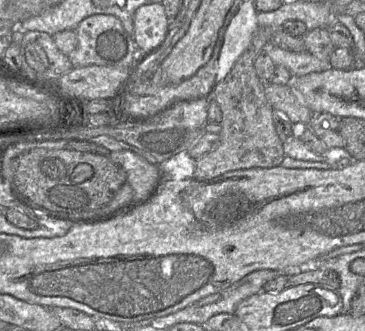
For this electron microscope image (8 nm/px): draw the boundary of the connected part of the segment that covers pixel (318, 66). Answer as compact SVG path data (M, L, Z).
M271 44L264 47L275 66L287 68L292 77L304 76L313 72L321 72L328 66L328 58L314 55L307 50L303 52L289 51Z

